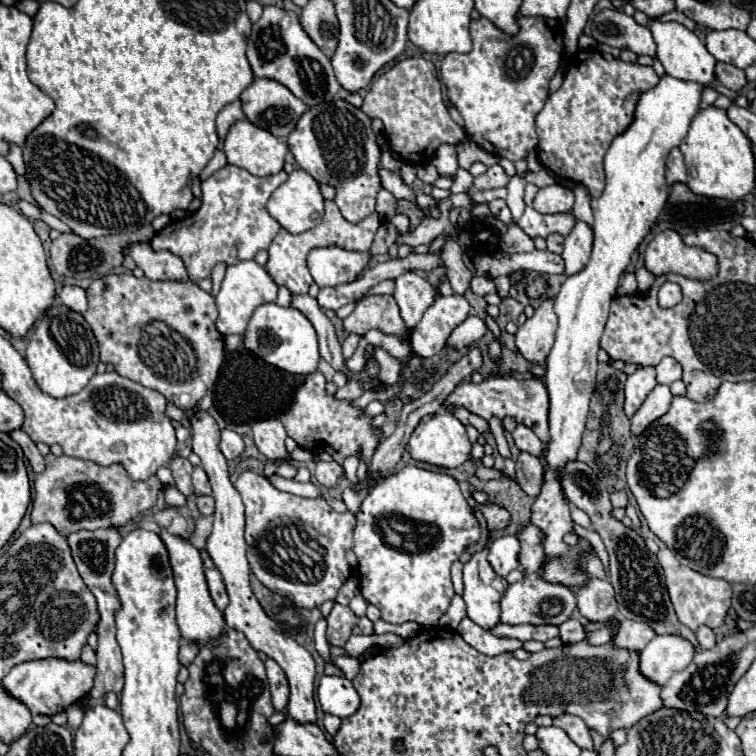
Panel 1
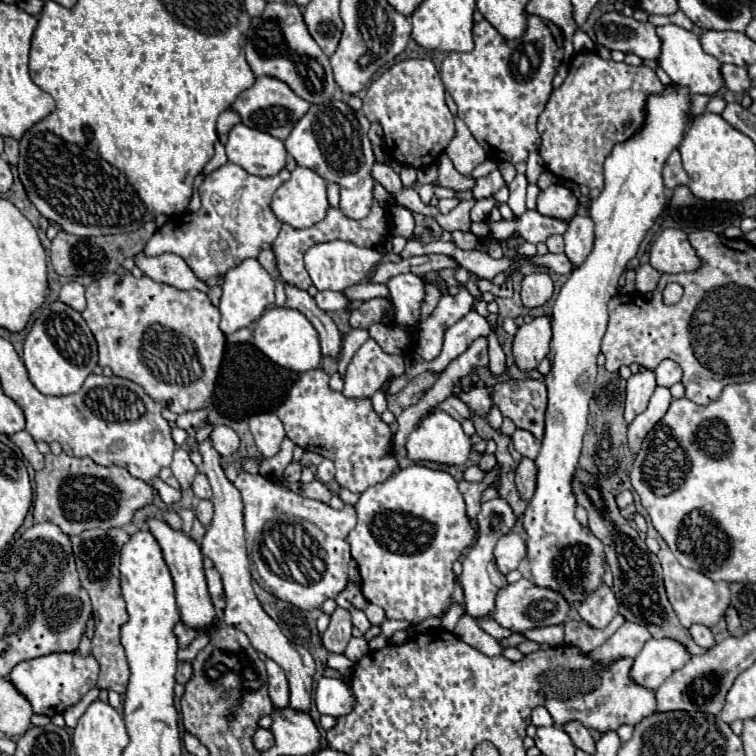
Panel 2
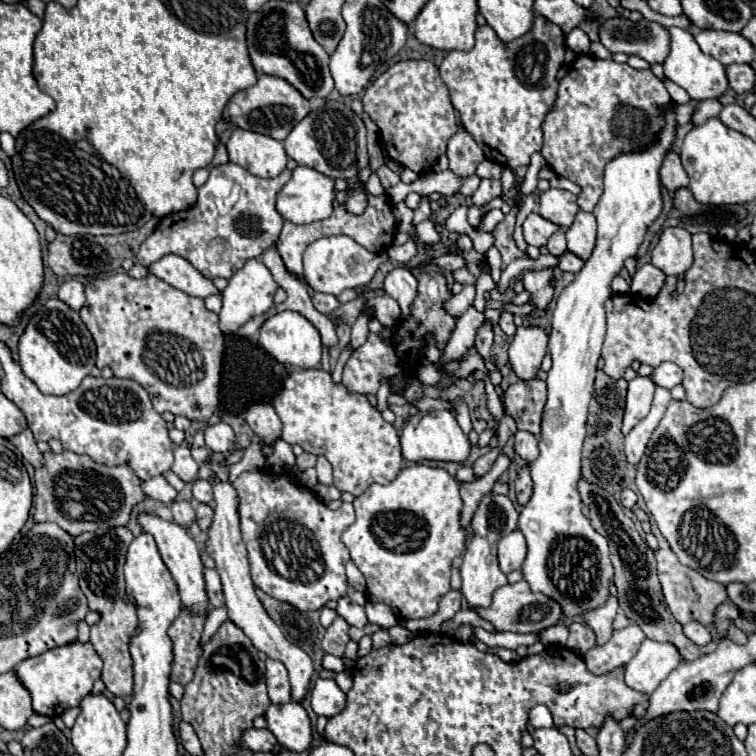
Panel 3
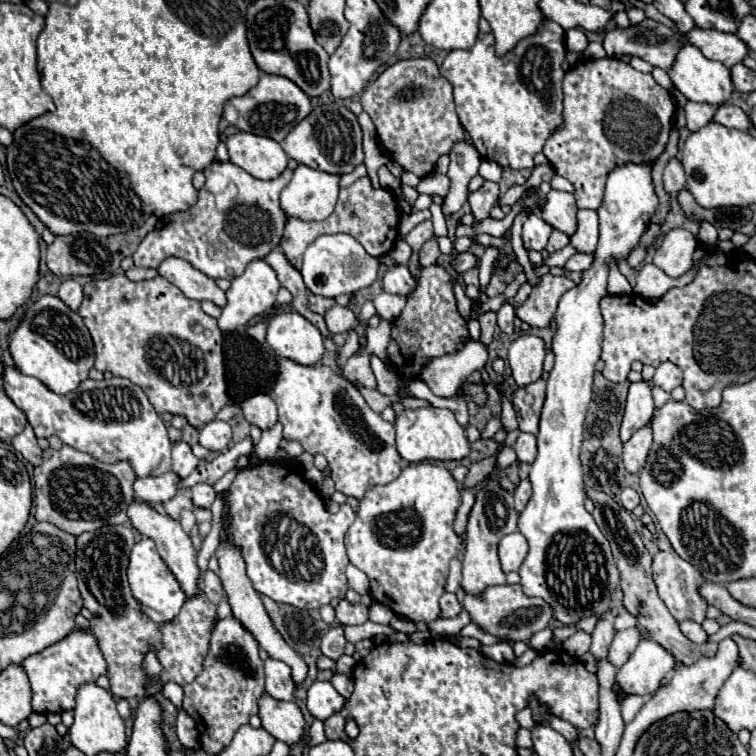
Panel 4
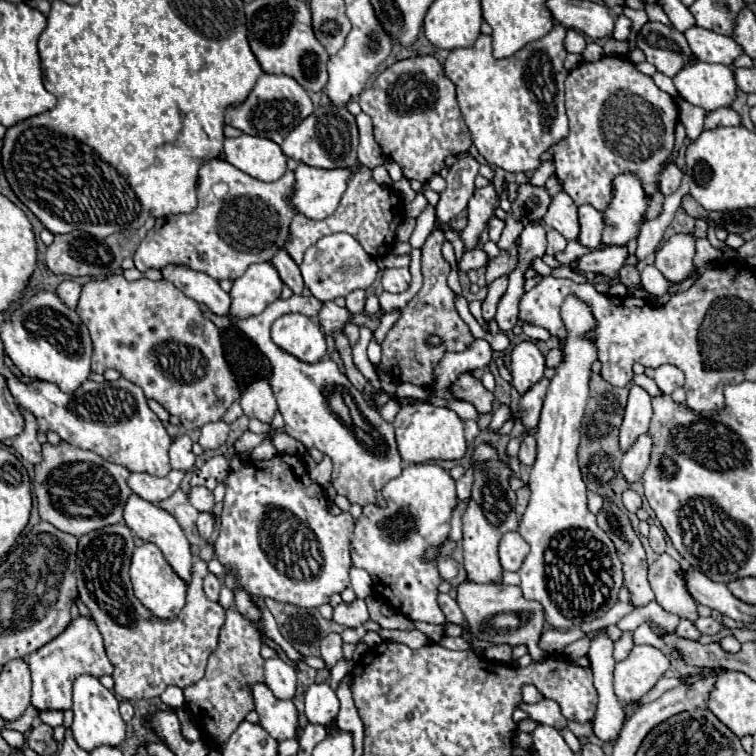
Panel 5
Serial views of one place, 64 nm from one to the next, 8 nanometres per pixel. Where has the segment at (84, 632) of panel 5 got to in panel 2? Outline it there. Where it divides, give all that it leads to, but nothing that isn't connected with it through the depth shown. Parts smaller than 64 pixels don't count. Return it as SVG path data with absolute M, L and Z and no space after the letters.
M54 652L50 656L40 656L38 660L24 660L10 672L10 682L30 700L36 714L56 716L66 708L78 704L84 694L96 686L98 680L98 660L94 656L82 656L80 652Z

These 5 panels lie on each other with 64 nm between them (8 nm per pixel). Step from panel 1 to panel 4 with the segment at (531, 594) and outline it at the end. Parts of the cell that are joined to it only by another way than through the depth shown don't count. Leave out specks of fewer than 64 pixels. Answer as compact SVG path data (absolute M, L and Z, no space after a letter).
M520 584L490 586L478 596L470 596L466 592L464 600L462 600L462 608L470 614L472 622L476 626L480 626L484 632L500 638L502 642L512 640L512 642L524 642L528 646L530 646L530 638L538 630L544 630L548 626L548 622L552 620L552 608L542 598L528 598L522 592Z

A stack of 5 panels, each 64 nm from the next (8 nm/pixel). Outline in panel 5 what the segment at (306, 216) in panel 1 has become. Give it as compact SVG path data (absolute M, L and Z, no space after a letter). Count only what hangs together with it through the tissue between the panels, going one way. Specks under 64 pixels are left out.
M298 164L292 206L296 208L296 212L312 220L324 220L338 208L342 192L346 192L350 174L350 168L326 170Z

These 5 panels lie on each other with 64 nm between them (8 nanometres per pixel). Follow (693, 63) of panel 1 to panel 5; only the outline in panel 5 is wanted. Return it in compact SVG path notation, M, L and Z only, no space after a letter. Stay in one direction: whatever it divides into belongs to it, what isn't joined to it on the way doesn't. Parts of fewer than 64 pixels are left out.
M694 62L674 76L674 86L680 96L706 114L718 108L730 108L736 100L736 80L730 66Z

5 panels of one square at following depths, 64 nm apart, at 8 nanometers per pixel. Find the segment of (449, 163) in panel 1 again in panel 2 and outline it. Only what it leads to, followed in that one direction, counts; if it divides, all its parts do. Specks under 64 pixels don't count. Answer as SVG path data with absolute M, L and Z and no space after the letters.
M446 154L440 156L438 170L440 170L440 176L434 182L436 186L444 186L444 188L450 188L450 190L456 190L456 192L468 192L476 184L476 180L472 176L462 176L452 166L448 166L448 156Z

